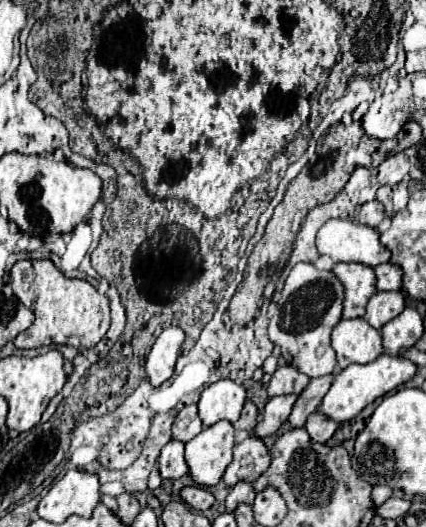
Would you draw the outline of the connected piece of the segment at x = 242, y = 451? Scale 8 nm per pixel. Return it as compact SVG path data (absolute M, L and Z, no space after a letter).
M250 435L234 447L234 459L226 467L226 485L236 485L238 481L256 481L270 465L270 453L260 437Z

